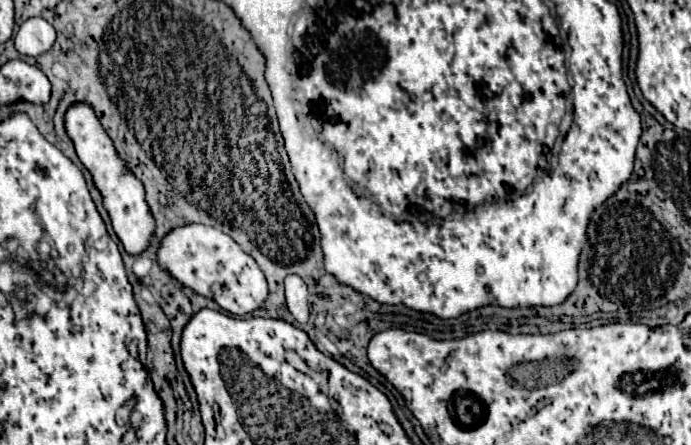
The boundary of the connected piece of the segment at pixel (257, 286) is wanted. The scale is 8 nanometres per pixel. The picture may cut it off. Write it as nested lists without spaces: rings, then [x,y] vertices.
[[[195,225],[173,229],[159,247],[159,265],[165,267],[177,281],[191,287],[203,297],[217,301],[217,305],[233,315],[247,315],[263,305],[269,295],[267,279],[255,259],[241,251],[241,247],[223,231],[215,227]]]

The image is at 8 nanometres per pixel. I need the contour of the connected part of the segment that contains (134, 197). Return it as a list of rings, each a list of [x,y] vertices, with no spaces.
[[[75,101],[65,113],[65,131],[67,131],[69,139],[73,141],[81,163],[91,173],[95,187],[99,189],[99,193],[103,197],[103,207],[107,209],[107,213],[111,217],[113,231],[121,239],[125,251],[129,255],[145,253],[155,235],[155,219],[145,201],[143,183],[131,173],[127,161],[119,157],[119,153],[117,153],[111,137],[105,133],[95,109],[85,101]]]

